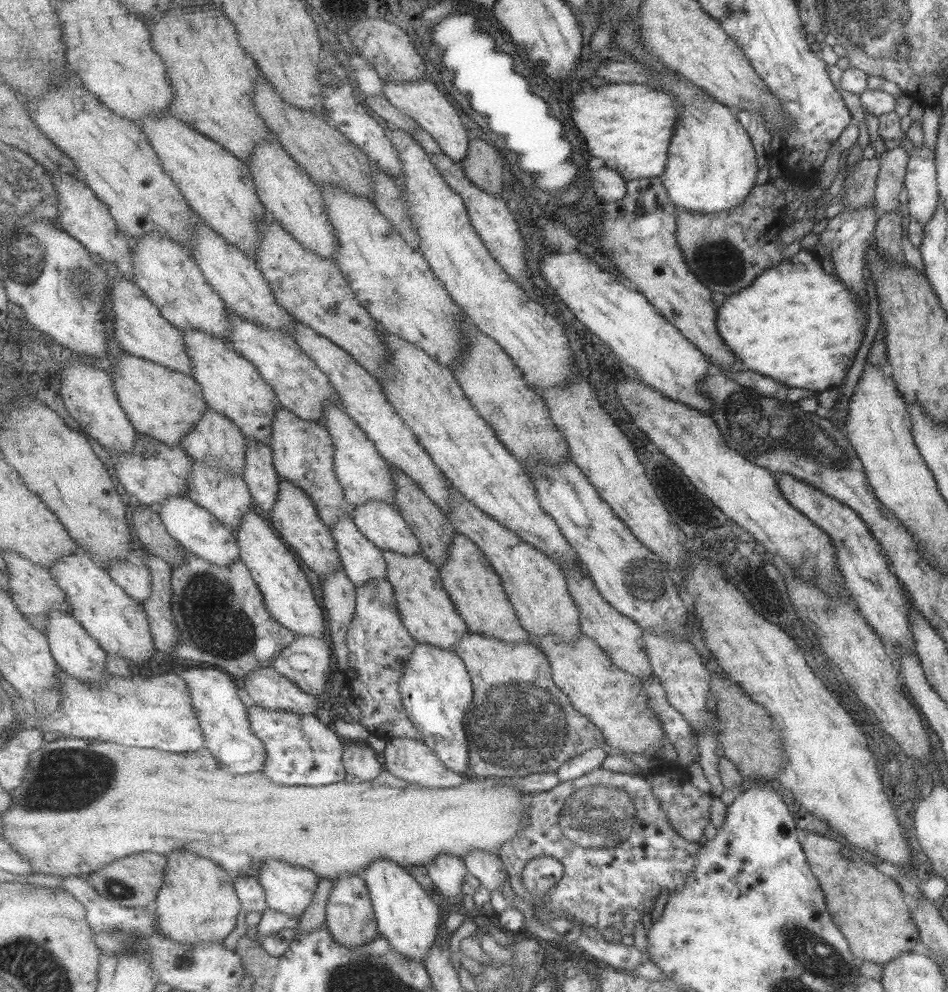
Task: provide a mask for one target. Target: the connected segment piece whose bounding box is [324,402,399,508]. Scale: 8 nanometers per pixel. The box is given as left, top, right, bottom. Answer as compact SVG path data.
M324 402L327 410L326 424L331 430L337 444L337 471L346 489L348 502L356 508L372 501L386 502L397 506L399 482L396 480L393 466L365 432L362 425L350 416L338 402Z

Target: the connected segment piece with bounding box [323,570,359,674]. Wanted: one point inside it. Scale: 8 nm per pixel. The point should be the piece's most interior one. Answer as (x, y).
(341, 594)

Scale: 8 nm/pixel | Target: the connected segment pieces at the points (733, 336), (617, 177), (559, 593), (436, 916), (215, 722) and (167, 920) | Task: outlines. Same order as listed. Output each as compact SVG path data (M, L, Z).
M802 249L785 258L784 262L761 272L748 288L717 305L716 330L738 362L742 362L748 370L770 376L792 388L822 393L842 384L843 376L851 368L862 344L864 326L868 322L868 312L860 308L862 300L851 290L844 290L847 288L837 275L824 271L815 253Z
M607 167L590 170L586 176L588 176L590 186L594 188L596 198L600 198L602 202L617 201L626 194L627 180L624 180L620 173L616 174Z
M450 480L449 483L451 484L450 496L454 502L454 511L450 518L457 532L474 540L487 553L492 565L503 577L504 586L528 632L532 632L539 638L548 635L560 636L562 643L578 641L582 634L581 608L572 594L567 572L548 556L547 552L526 543L516 531L504 527L496 518L492 518L468 500L468 497L458 491Z
M379 858L364 870L363 875L371 888L381 935L388 938L400 954L427 963L429 954L440 942L440 924L444 915L441 906L404 866L394 860Z
M180 668L180 674L191 686L195 707L207 734L207 748L219 761L232 768L236 775L253 774L267 770L267 744L254 732L250 708L242 702L240 688L229 672L213 668Z
M177 850L169 856L169 862L156 905L163 934L180 944L224 942L246 913L236 886L237 878L222 864L195 852Z

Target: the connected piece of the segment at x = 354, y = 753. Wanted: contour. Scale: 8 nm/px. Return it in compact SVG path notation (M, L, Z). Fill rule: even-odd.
M346 741L345 765L351 778L363 783L372 782L384 774L384 766L378 751L366 741Z

